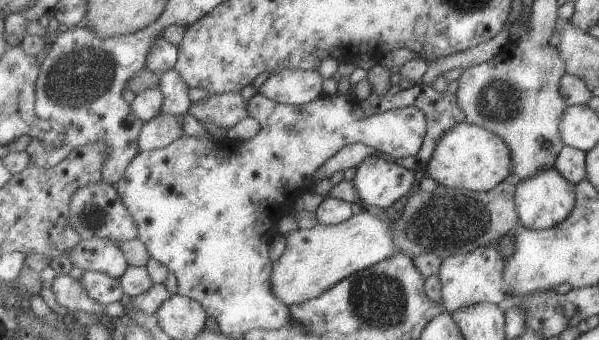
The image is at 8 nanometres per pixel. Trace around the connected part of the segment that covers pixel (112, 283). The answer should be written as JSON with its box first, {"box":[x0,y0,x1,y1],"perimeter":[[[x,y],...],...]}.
{"box":[80,271,126,304],"perimeter":[[[85,271],[80,278],[88,296],[102,304],[112,304],[124,300],[126,294],[119,278],[100,271]]]}

